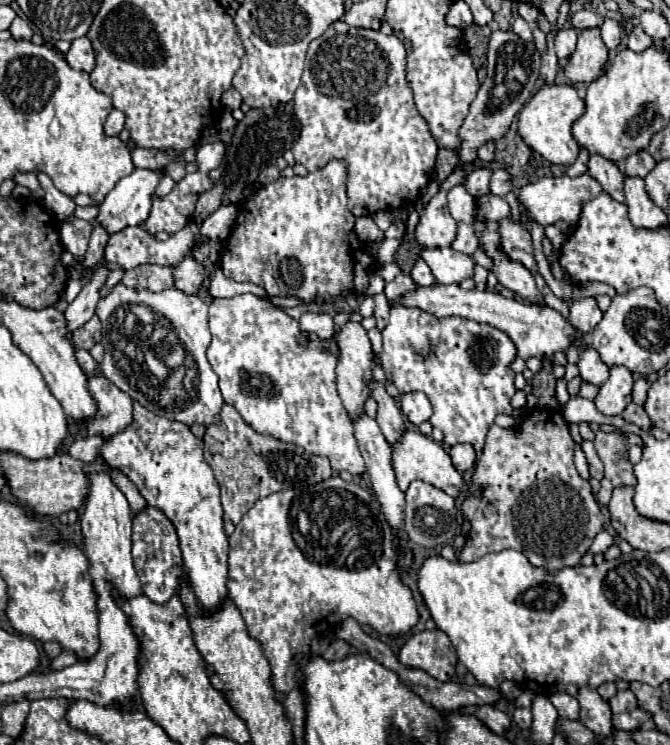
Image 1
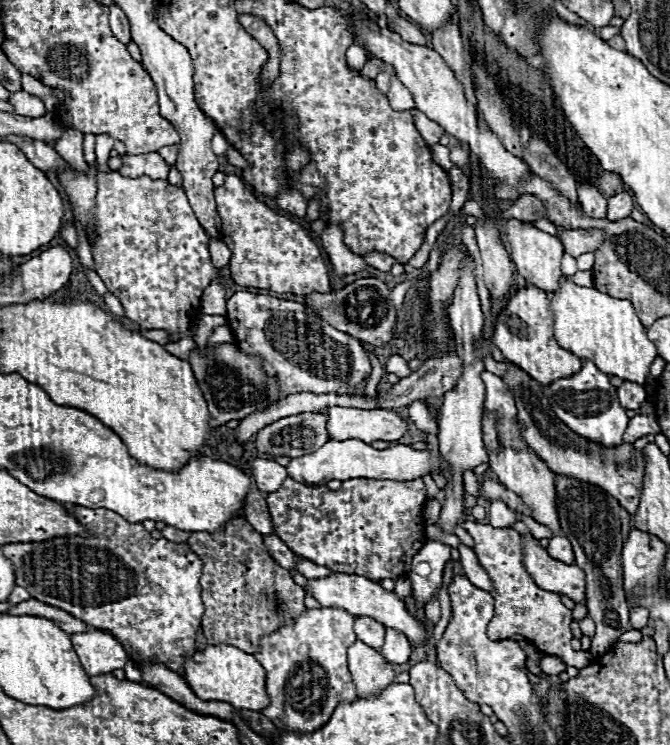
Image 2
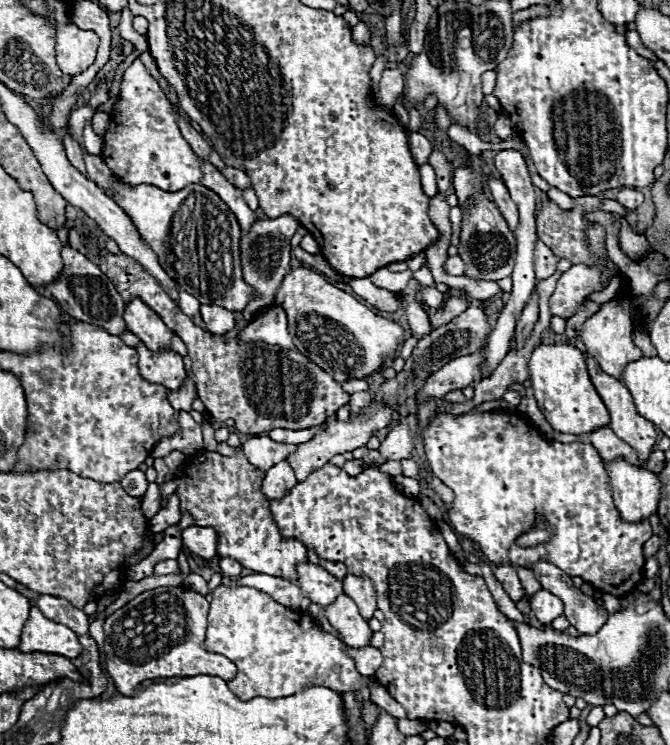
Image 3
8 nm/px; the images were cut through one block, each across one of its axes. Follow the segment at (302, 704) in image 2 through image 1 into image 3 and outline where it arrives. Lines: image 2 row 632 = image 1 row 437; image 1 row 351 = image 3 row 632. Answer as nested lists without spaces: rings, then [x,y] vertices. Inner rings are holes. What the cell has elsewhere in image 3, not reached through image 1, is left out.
[[[218,586],[212,592],[212,604],[208,614],[208,636],[206,636],[206,650],[220,652],[226,658],[230,658],[238,672],[232,680],[228,680],[228,688],[240,698],[250,700],[254,696],[266,696],[266,698],[278,698],[278,696],[290,696],[290,692],[298,692],[298,688],[308,688],[310,684],[322,684],[324,688],[336,690],[338,693],[358,692],[362,686],[370,684],[368,676],[362,676],[354,660],[344,654],[344,642],[328,632],[324,632],[306,612],[296,612],[292,608],[286,608],[278,602],[274,602],[268,594],[248,588],[248,586]]]

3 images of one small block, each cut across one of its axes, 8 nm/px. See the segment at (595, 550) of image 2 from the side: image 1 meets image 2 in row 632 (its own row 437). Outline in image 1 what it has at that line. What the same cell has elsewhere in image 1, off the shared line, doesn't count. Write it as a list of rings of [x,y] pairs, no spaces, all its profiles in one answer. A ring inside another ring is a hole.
[[[596,432],[594,438],[596,452],[606,468],[604,476],[614,484],[614,486],[634,486],[636,476],[632,472],[632,464],[628,462],[628,444],[622,434],[606,434],[606,432]]]

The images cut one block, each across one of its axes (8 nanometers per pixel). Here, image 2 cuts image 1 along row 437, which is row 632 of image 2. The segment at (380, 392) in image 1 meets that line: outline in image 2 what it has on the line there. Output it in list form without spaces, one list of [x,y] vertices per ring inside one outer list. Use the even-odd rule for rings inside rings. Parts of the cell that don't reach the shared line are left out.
[[[386,628],[384,646],[380,652],[390,664],[404,664],[404,662],[408,662],[412,648],[410,648],[408,638],[402,632],[398,632],[394,628]]]

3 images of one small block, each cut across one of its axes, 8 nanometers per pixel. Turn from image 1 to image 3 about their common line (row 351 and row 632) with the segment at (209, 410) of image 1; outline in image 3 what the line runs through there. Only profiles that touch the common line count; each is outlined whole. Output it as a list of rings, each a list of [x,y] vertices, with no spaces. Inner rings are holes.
[[[160,586],[142,592],[118,608],[104,622],[106,670],[114,680],[116,690],[124,696],[130,696],[130,692],[134,692],[134,688],[144,680],[166,676],[198,676],[202,672],[222,676],[222,680],[232,680],[236,676],[234,664],[226,656],[206,652],[200,646],[206,640],[206,626],[206,598],[182,586]]]

